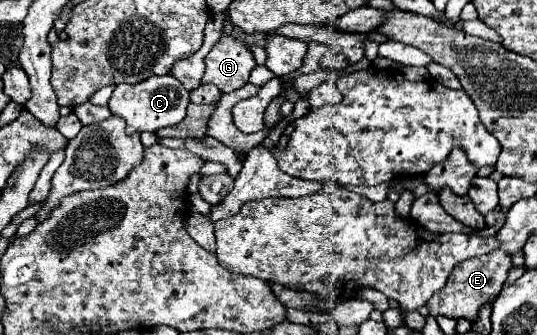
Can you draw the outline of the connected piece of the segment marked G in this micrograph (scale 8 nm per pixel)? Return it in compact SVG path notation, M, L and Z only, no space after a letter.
M223 36L213 48L211 52L205 56L205 76L203 82L211 82L215 84L221 92L233 92L237 88L241 88L243 84L247 84L249 80L249 72L257 66L257 62L253 60L253 54L247 50L247 46L241 40L235 40L231 36Z

